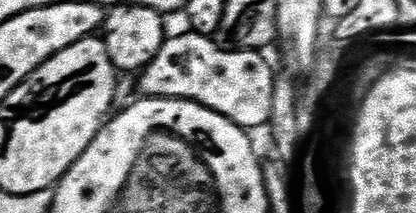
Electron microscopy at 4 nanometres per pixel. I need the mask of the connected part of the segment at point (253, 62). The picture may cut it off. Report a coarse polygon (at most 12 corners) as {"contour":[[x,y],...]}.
{"contour":[[185,31],[136,89],[269,126],[276,74],[261,52]]}

